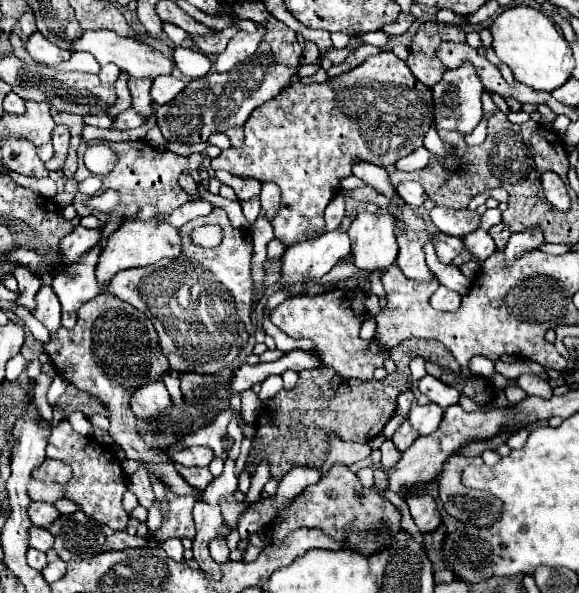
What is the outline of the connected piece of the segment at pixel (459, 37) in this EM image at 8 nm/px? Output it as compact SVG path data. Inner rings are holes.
M422 22L412 40L410 56L406 60L412 74L424 82L426 86L434 86L440 82L442 74L446 72L444 64L436 58L434 50L440 42L466 42L466 33L454 24L440 24L440 22Z

